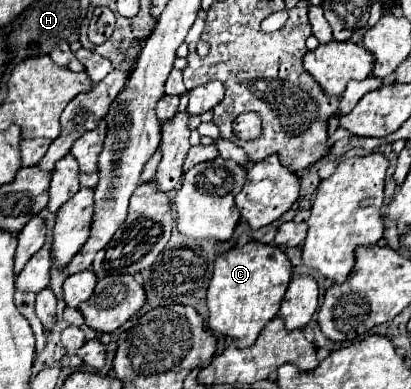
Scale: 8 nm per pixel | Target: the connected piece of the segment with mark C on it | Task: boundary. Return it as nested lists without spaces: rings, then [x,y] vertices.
[[[248,242],[242,248],[232,248],[216,258],[214,276],[206,290],[208,328],[214,334],[238,340],[240,348],[256,342],[260,330],[278,314],[282,296],[290,284],[292,270],[288,256],[272,244]]]

